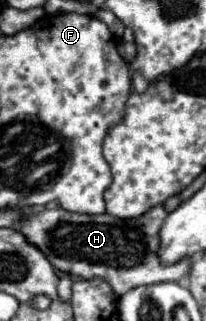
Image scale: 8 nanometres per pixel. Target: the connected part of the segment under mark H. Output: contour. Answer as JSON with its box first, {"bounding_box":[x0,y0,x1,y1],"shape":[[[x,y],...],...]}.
{"bounding_box":[19,205,189,295],"shape":[[[163,205],[153,207],[139,219],[117,219],[107,213],[103,215],[79,215],[59,207],[39,209],[19,219],[19,231],[35,245],[51,265],[65,273],[81,279],[103,279],[111,285],[115,295],[123,295],[135,285],[153,285],[163,281],[179,281],[189,271],[189,259],[181,259],[175,265],[161,265],[157,257],[159,229],[165,221],[167,211]]]}

